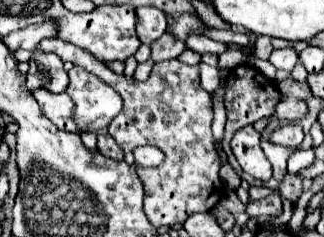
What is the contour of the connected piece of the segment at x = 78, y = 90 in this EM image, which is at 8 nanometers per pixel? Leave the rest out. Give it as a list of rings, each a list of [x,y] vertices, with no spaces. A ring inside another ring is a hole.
[[[72,67],[66,93],[74,101],[72,119],[80,133],[106,133],[110,121],[122,109],[122,97],[100,77]]]

